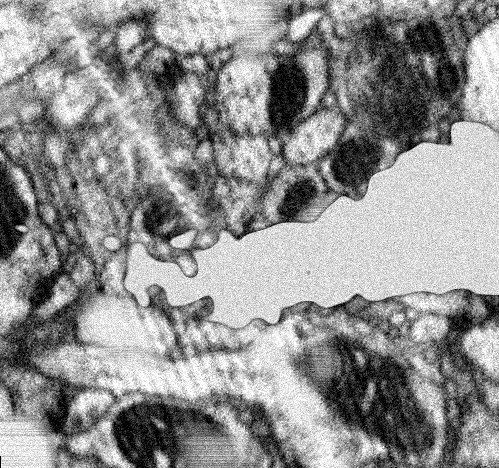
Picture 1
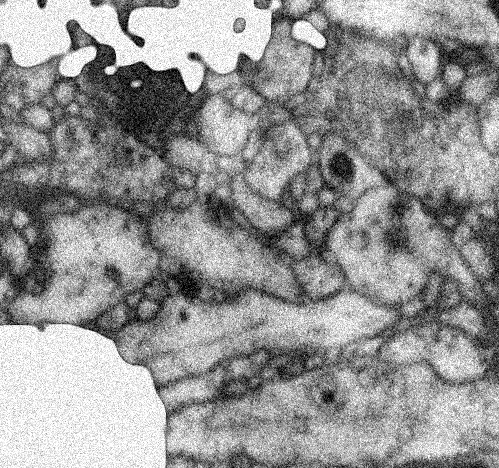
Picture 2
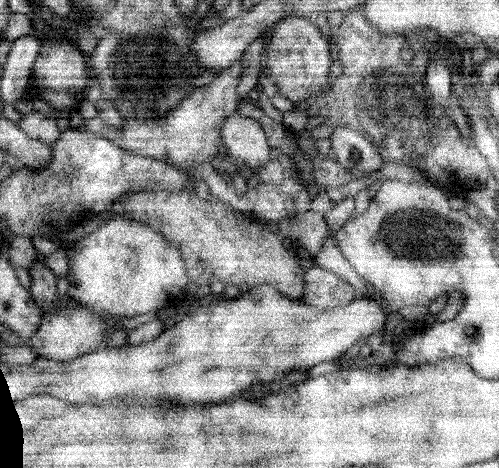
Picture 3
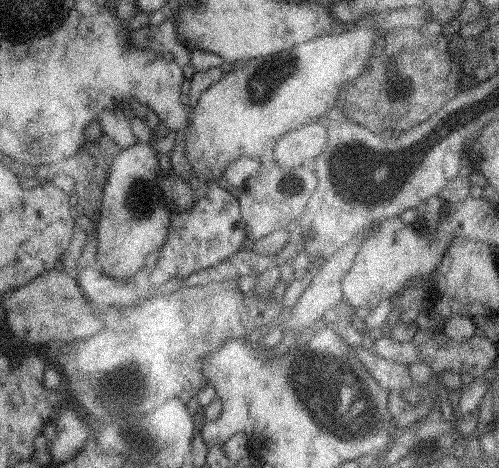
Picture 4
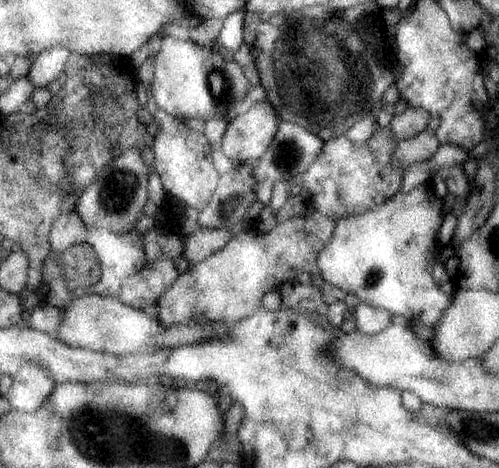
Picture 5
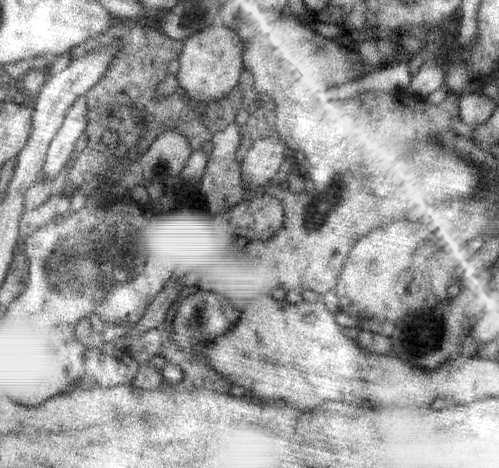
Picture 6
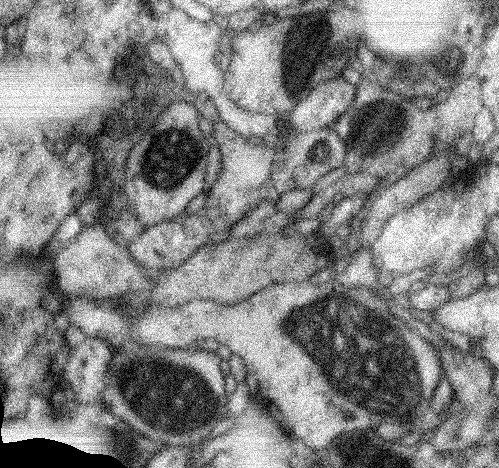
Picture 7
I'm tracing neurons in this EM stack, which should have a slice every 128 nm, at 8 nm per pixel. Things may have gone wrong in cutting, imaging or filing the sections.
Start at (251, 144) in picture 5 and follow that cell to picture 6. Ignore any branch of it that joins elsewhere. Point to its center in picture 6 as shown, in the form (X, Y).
(262, 162)

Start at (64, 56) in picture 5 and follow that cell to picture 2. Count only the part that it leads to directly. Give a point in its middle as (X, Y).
(424, 58)

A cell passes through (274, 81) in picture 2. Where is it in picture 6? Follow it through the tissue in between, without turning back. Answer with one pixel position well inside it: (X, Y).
(211, 65)

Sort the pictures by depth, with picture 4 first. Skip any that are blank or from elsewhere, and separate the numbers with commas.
4, 7, 1, 5, 2, 3, 6

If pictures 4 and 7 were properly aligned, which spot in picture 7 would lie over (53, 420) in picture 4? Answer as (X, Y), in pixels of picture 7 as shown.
(83, 377)

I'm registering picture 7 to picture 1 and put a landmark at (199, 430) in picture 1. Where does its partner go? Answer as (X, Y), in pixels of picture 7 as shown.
(189, 379)

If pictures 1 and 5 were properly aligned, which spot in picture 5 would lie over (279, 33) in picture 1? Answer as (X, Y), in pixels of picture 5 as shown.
(214, 29)

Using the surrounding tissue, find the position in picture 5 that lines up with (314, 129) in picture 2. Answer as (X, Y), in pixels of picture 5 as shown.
(150, 142)

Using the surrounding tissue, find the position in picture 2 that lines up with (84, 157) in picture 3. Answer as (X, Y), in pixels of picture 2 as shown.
(68, 139)

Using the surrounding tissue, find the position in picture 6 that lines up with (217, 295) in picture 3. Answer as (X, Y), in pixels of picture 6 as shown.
(309, 305)

